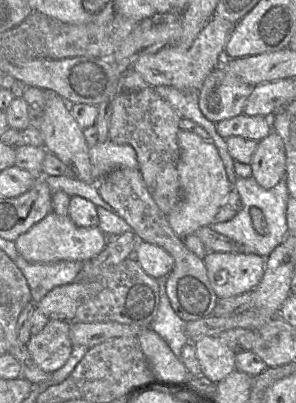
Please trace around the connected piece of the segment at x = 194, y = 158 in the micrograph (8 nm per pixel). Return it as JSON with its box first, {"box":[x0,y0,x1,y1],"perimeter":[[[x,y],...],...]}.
{"box":[167,129,233,238],"perimeter":[[[182,129],[177,133],[177,140],[180,149],[177,171],[181,200],[167,215],[167,218],[174,233],[180,238],[185,238],[188,235],[193,235],[199,228],[213,224],[215,216],[225,204],[233,187],[212,141]]]}

